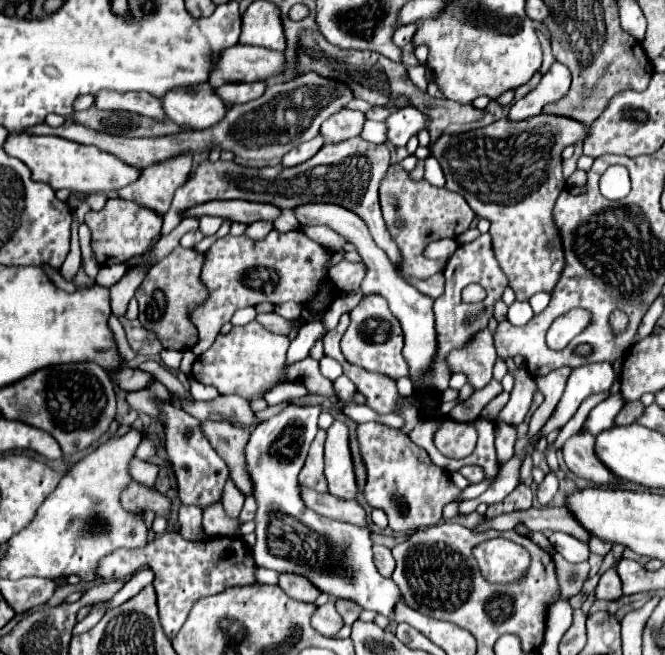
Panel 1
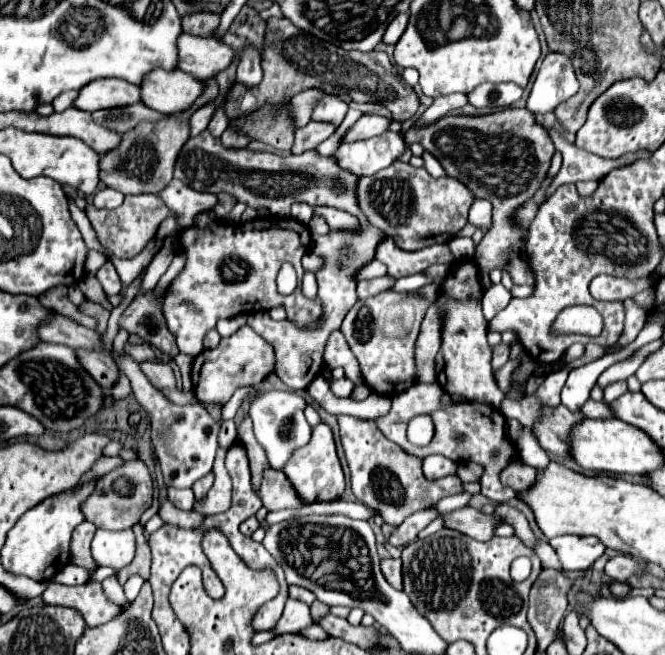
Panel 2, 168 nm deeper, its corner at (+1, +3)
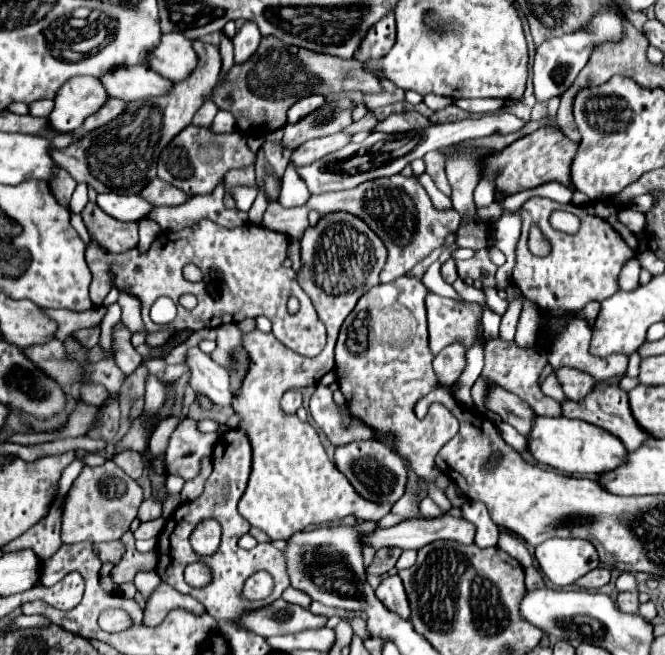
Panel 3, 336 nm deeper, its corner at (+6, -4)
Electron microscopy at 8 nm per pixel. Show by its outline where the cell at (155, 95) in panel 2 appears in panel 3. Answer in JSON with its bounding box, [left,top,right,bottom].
[100,64,172,102]

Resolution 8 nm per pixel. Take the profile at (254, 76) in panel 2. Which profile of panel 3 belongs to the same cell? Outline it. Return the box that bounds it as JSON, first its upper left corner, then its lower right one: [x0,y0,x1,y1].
[234,22,262,62]

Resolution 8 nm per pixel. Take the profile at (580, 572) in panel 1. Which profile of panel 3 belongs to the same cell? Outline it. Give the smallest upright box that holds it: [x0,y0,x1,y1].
[524,566,544,590]

